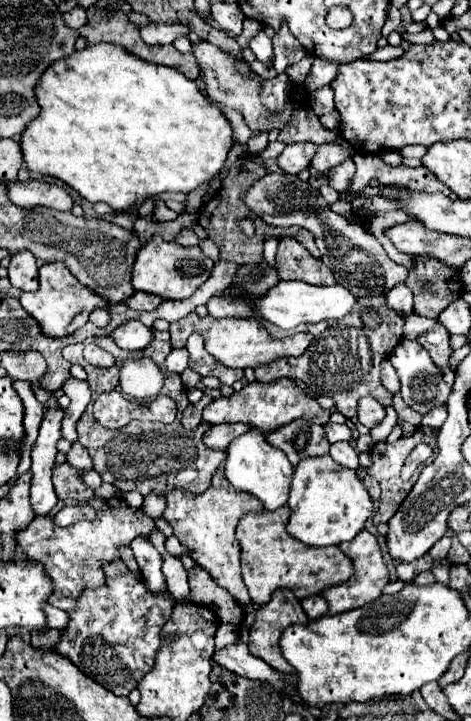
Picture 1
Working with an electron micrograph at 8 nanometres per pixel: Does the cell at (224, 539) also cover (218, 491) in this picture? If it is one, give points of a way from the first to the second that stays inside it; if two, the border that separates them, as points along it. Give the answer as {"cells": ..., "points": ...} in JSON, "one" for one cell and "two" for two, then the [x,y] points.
{"cells":"one","points":[[217,515]]}

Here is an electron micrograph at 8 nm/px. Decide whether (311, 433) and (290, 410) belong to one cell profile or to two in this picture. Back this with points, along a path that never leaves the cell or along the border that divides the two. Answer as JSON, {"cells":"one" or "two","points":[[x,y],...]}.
{"cells":"two","points":[[265,433],[278,431],[280,427],[298,419],[308,420],[309,422],[324,426]]}

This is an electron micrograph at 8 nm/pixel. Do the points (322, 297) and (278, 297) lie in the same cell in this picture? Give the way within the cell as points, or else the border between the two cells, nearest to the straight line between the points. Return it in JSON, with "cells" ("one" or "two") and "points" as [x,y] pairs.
{"cells":"one","points":[[300,299]]}

